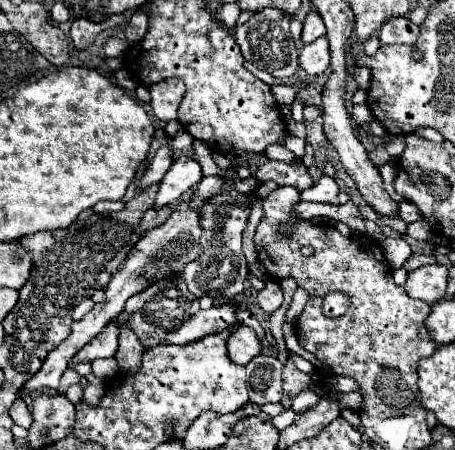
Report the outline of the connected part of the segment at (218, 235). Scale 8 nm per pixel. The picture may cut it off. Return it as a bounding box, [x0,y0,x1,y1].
[182,194,248,304]

